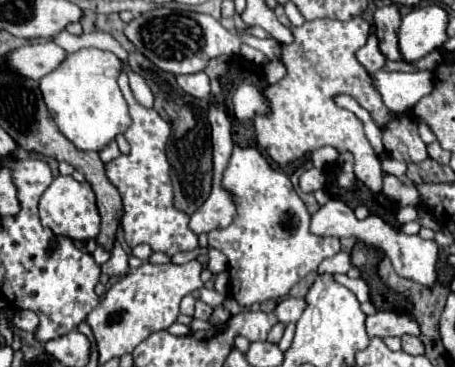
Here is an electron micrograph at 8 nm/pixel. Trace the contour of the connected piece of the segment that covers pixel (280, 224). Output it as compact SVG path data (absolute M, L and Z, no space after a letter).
M233 146L233 154L223 172L221 186L233 196L237 214L229 228L209 232L209 248L217 248L227 256L229 276L231 276L231 294L239 306L285 296L303 276L307 276L309 272L315 272L317 266L325 258L331 258L333 254L341 250L339 238L321 238L309 232L311 214L307 206L303 204L303 200L297 196L295 188L291 186L289 176L271 168L257 148Z

